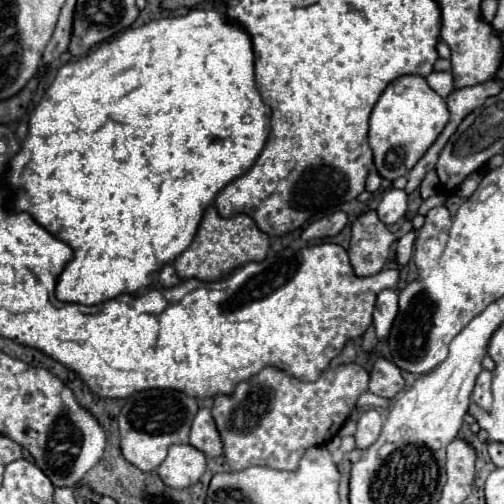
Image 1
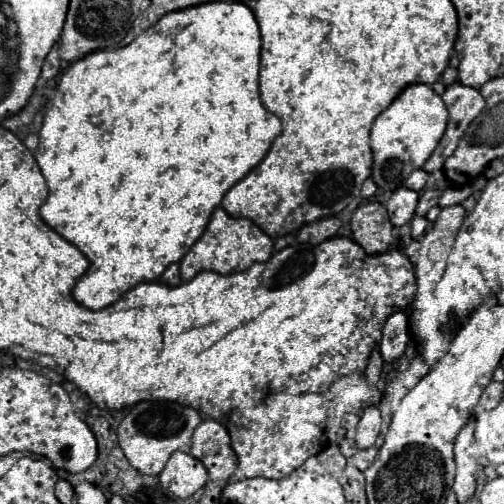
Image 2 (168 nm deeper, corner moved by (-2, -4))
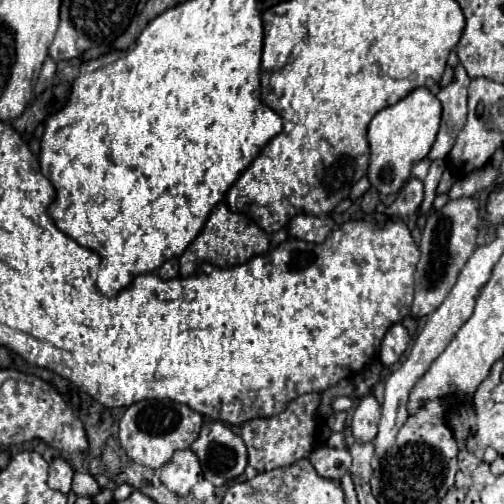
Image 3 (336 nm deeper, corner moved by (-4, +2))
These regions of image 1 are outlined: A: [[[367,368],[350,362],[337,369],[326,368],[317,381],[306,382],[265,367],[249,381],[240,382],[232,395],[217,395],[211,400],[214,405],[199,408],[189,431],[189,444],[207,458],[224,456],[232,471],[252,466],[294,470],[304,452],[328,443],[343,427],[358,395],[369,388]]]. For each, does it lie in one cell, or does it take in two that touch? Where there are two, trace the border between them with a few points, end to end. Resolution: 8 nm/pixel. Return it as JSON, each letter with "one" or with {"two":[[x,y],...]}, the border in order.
{"A":{"two":[[210,406],[210,412],[222,443],[223,455]]}}

